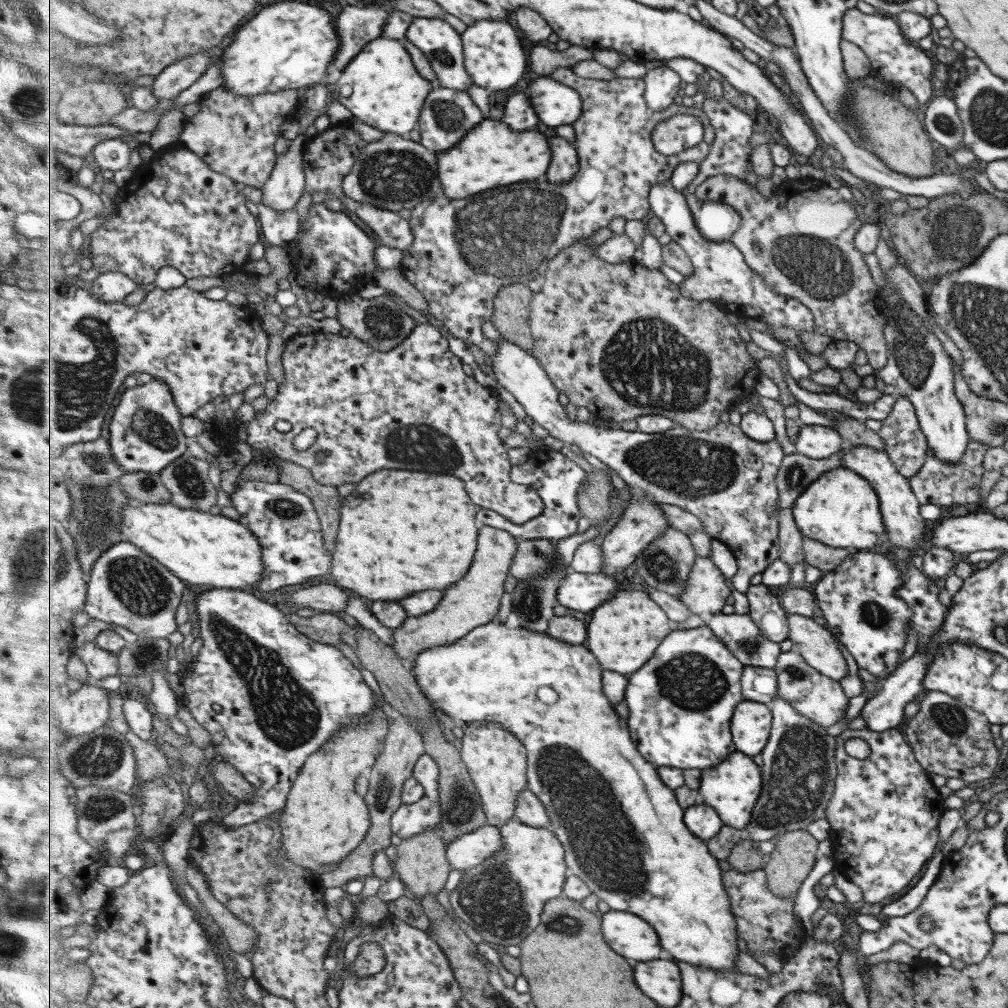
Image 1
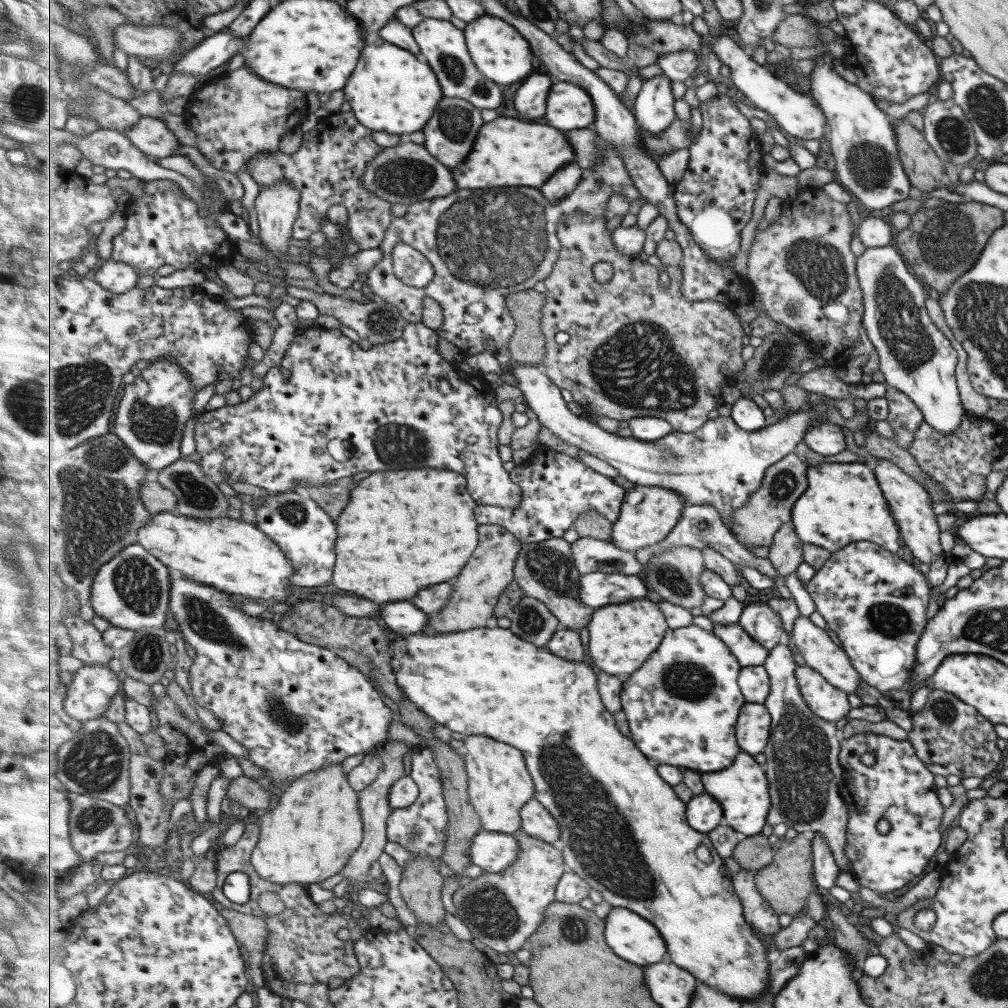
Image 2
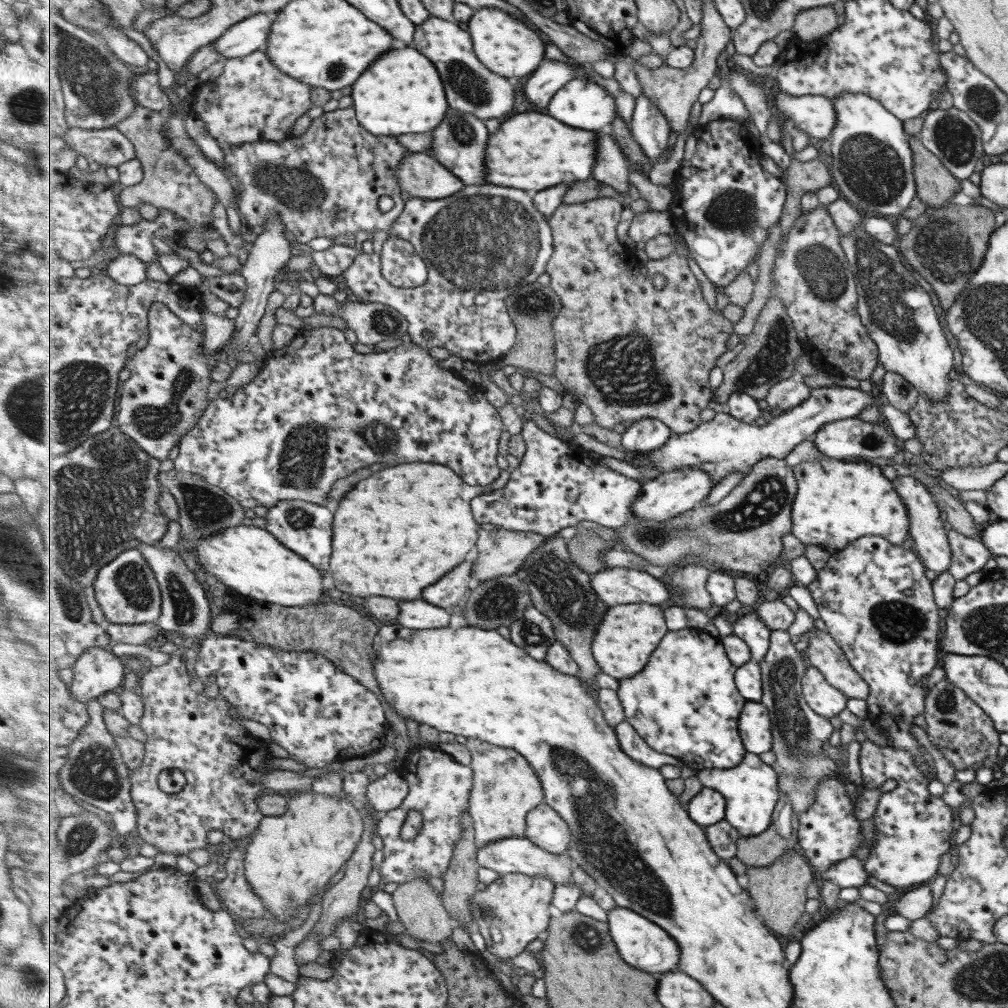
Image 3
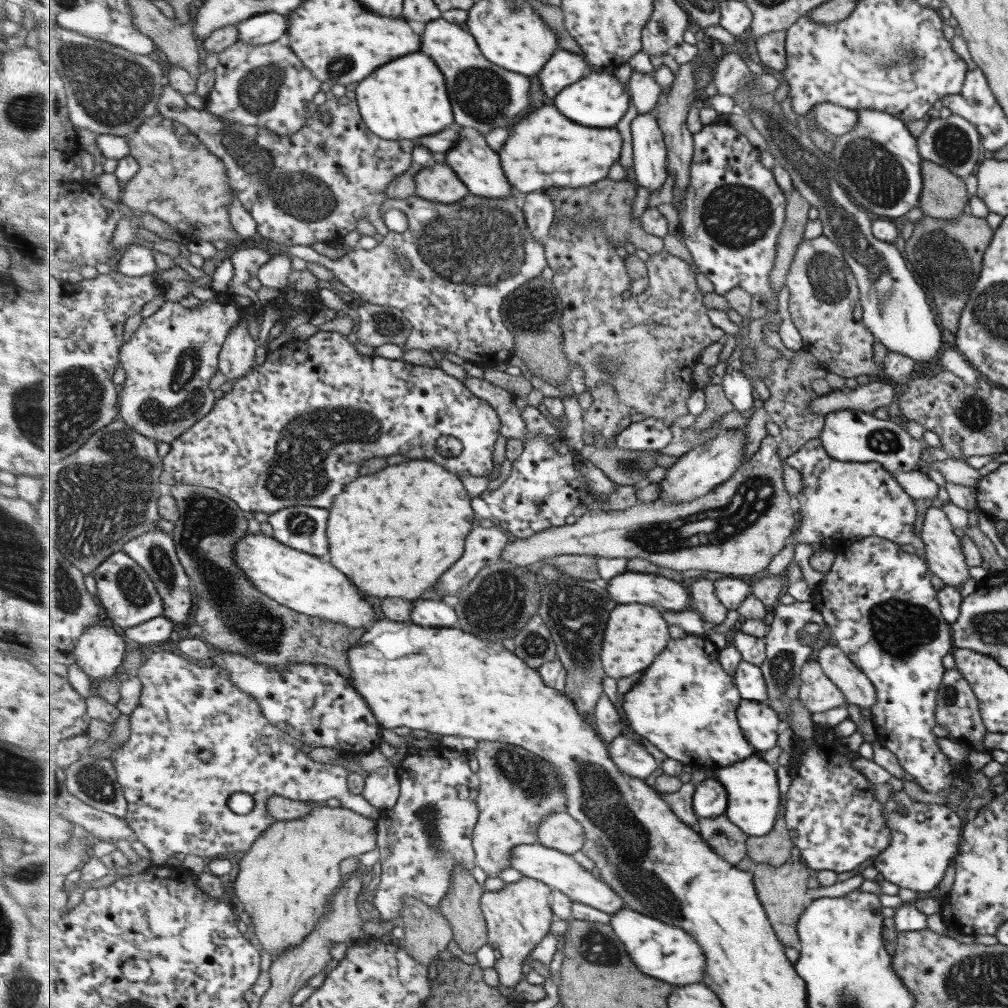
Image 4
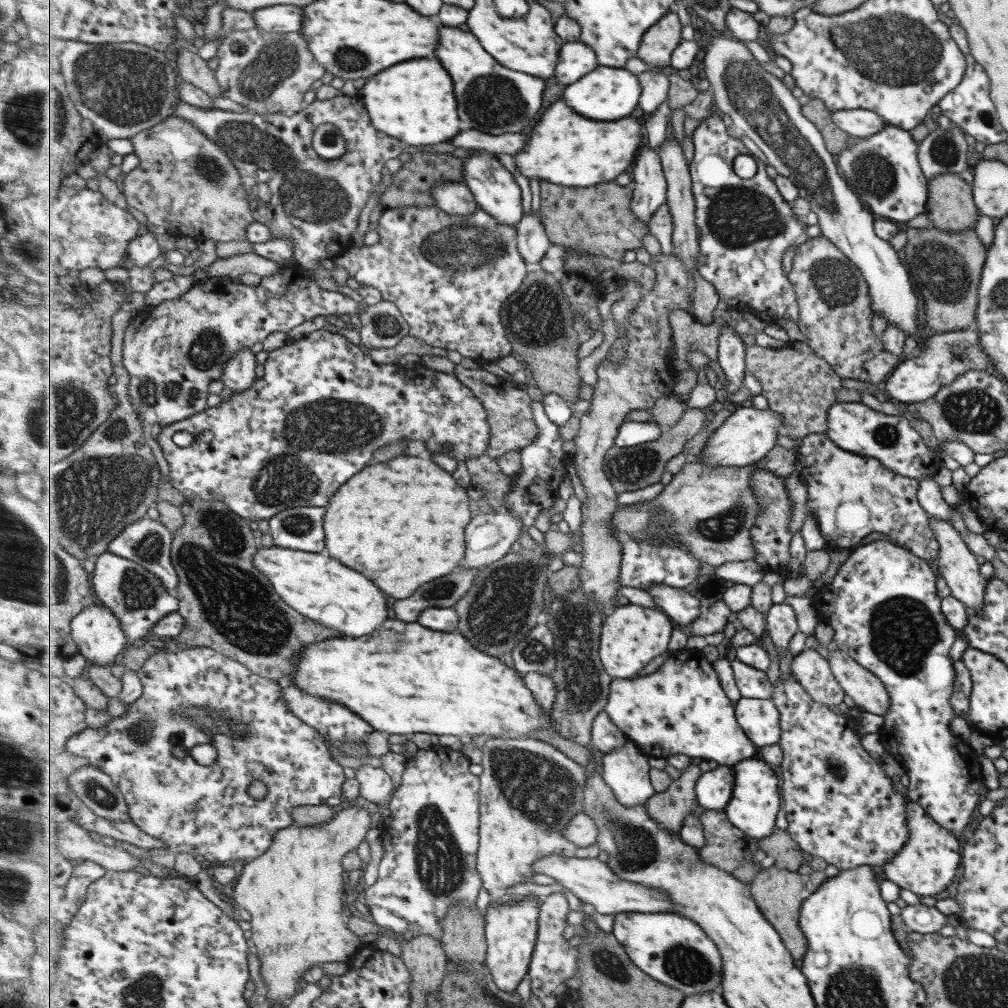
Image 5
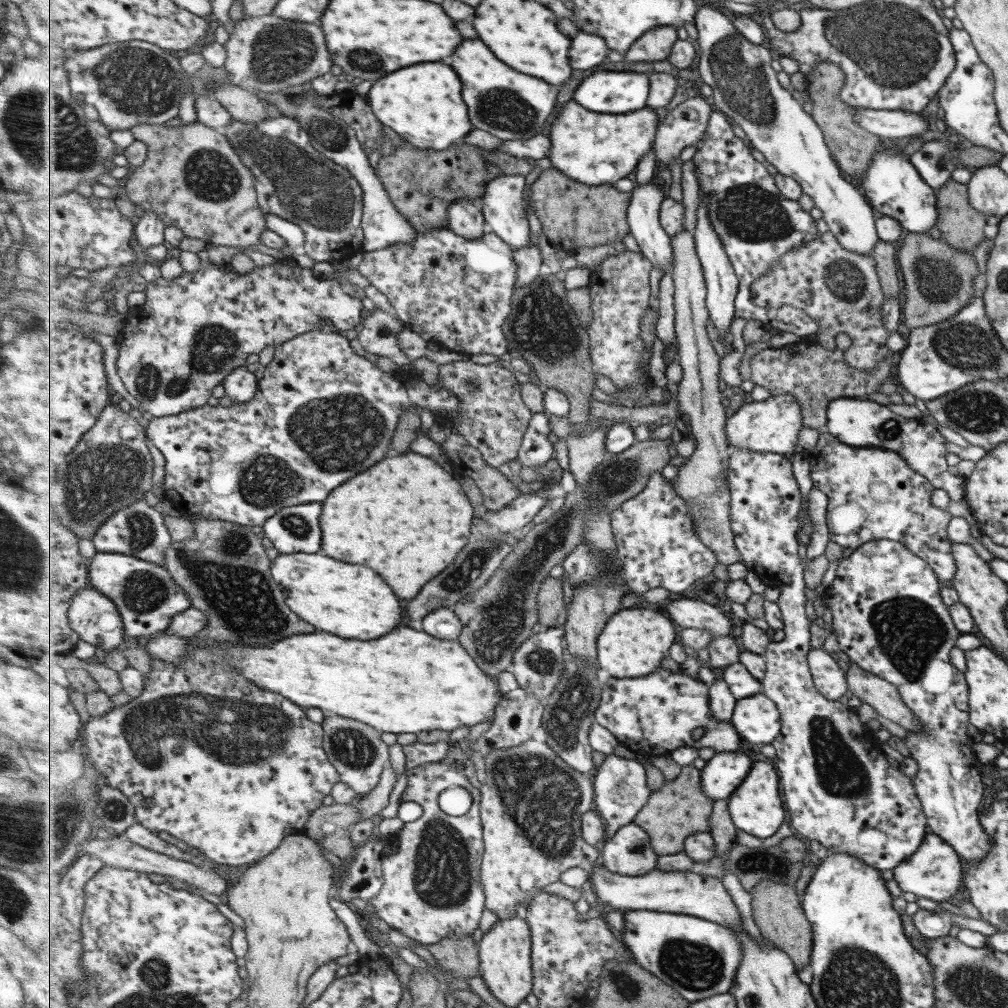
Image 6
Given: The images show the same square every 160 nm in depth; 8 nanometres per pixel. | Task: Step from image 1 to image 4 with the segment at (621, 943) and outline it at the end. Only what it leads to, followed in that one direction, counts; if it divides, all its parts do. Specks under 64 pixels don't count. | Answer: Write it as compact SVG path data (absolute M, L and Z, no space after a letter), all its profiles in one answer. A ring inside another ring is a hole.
M623 908L612 914L610 924L621 942L631 950L631 958L635 958L635 964L651 976L671 982L671 984L690 985L703 983L705 980L707 954L698 939L687 930L679 926L671 926L661 919L649 918L650 915L641 914L639 911Z

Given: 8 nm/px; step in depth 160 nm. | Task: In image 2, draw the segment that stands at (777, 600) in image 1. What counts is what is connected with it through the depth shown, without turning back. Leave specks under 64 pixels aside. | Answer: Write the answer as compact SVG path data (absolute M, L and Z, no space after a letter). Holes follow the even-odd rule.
M751 602L745 606L739 624L769 650L784 641L786 630L782 616L768 602Z

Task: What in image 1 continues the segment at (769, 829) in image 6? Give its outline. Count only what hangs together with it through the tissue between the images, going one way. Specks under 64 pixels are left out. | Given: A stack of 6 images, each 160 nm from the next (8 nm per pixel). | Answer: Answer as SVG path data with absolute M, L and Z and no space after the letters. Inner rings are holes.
M736 751L720 762L719 766L713 766L711 770L705 770L701 777L701 794L709 806L715 806L719 810L724 825L745 830L754 821L753 808L757 806L758 800L763 792L762 768L759 768L751 756Z

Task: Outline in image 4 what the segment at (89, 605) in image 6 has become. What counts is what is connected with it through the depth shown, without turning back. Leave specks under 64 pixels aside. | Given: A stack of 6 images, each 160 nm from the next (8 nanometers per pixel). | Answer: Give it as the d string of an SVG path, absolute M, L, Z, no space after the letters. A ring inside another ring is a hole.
M105 618L102 624L96 624L83 633L70 658L89 675L93 683L109 681L111 676L117 676L117 668L123 664L129 651L123 637Z

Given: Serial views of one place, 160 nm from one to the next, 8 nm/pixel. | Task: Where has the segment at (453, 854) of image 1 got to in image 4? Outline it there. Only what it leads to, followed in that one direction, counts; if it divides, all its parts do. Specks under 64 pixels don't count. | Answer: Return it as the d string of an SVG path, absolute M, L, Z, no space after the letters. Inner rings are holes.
M539 842L530 845L519 845L518 848L515 848L511 867L519 871L523 877L535 878L535 880L546 882L553 889L562 890L574 902L592 906L609 913L611 916L618 910L627 907L626 902L622 900L605 879L602 877L600 879L595 878L591 871L585 870L579 862L575 862L572 855L546 847Z

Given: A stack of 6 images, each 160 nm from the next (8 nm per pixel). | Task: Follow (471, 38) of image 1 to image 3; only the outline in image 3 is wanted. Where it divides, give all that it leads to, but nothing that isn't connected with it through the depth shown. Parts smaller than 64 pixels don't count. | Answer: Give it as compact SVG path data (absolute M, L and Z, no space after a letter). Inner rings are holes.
M484 6L471 17L467 24L474 41L475 52L483 62L487 62L486 67L495 74L509 79L531 76L531 72L535 72L546 60L547 36L527 26L518 15L511 16L505 12L509 11L501 10L497 6Z

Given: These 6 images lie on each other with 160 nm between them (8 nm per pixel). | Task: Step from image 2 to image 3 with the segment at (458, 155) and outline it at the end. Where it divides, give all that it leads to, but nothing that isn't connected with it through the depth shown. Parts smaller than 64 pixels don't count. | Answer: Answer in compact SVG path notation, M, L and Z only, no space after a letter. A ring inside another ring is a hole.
M450 106L447 122L433 130L431 153L449 170L454 171L467 184L487 184L485 182L485 148L489 140L489 130L483 120L471 114L463 114Z

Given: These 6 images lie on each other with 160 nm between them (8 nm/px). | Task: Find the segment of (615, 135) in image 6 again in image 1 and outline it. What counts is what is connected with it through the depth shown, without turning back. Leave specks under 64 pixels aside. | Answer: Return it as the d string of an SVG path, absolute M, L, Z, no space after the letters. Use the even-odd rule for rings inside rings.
M484 118L457 146L437 154L439 172L443 174L441 195L462 200L497 186L537 180L543 174L547 176L551 164L550 134L543 128L539 132L515 134L505 122Z

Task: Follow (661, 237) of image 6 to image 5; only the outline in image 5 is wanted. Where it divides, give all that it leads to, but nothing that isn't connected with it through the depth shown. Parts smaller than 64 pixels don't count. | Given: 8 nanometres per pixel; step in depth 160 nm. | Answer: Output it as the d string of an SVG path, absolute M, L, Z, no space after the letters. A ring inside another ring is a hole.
M648 140L643 144L631 173L634 180L631 210L647 226L651 217L666 205L668 199L668 178L662 157Z

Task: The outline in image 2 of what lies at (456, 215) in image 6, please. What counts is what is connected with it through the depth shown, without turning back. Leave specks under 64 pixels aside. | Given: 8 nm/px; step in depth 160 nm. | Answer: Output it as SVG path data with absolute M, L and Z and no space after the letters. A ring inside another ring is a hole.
M407 139L397 146L384 148L367 166L362 181L379 198L386 199L391 204L407 205L408 208L417 202L447 197L457 191L453 172L445 164L441 164L424 144L415 144Z

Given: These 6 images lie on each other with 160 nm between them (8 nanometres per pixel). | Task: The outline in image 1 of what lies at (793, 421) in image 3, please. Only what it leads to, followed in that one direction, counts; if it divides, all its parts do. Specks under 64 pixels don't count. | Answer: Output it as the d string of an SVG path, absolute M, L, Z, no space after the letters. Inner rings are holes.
M504 337L503 340L497 341L497 345L497 352L493 356L489 356L494 378L524 407L526 414L531 418L534 418L535 423L547 429L551 436L563 441L567 444L567 446L574 443L581 448L582 452L587 452L601 460L601 462L616 471L617 474L619 474L619 477L621 477L621 479L625 481L628 486L635 489L640 489L641 491L646 491L646 494L649 494L656 502L681 507L683 510L699 517L704 522L706 532L708 532L713 539L719 539L721 542L724 542L733 551L733 554L737 556L739 570L738 573L731 578L733 580L733 586L735 589L746 594L748 588L751 586L751 578L753 578L753 575L764 574L768 570L768 567L772 566L772 564L780 558L782 551L779 540L780 519L777 516L777 511L779 510L778 500L780 497L778 475L780 466L782 465L783 459L786 457L786 455L785 452L783 452L783 448L779 447L781 446L781 443L778 440L772 440L771 442L757 442L755 439L751 438L750 435L747 435L741 426L735 426L735 424L731 424L729 422L720 422L714 429L705 431L688 430L683 426L676 426L675 428L672 428L664 433L647 434L639 430L627 431L622 429L614 430L611 428L604 429L603 427L595 427L591 419L587 422L569 420L569 416L567 416L565 413L563 404L559 402L559 389L557 386L555 386L555 383L551 380L550 375L547 374L547 371L543 368L542 363L538 361L538 358L535 358L531 352L527 352L523 347L519 347L514 343L509 342Z

